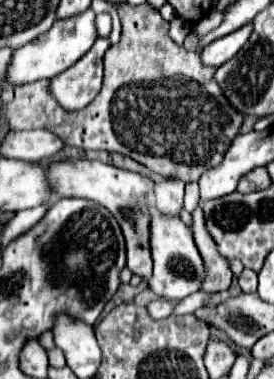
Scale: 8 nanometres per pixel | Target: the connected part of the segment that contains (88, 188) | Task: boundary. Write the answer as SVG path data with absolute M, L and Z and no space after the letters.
M67 159L61 163L49 165L49 181L59 197L77 197L89 199L103 205L121 225L125 243L127 243L127 267L131 273L141 275L145 281L151 279L153 259L149 249L149 207L147 197L153 193L153 181L133 171L125 171L113 167L103 161L89 161L89 159Z

